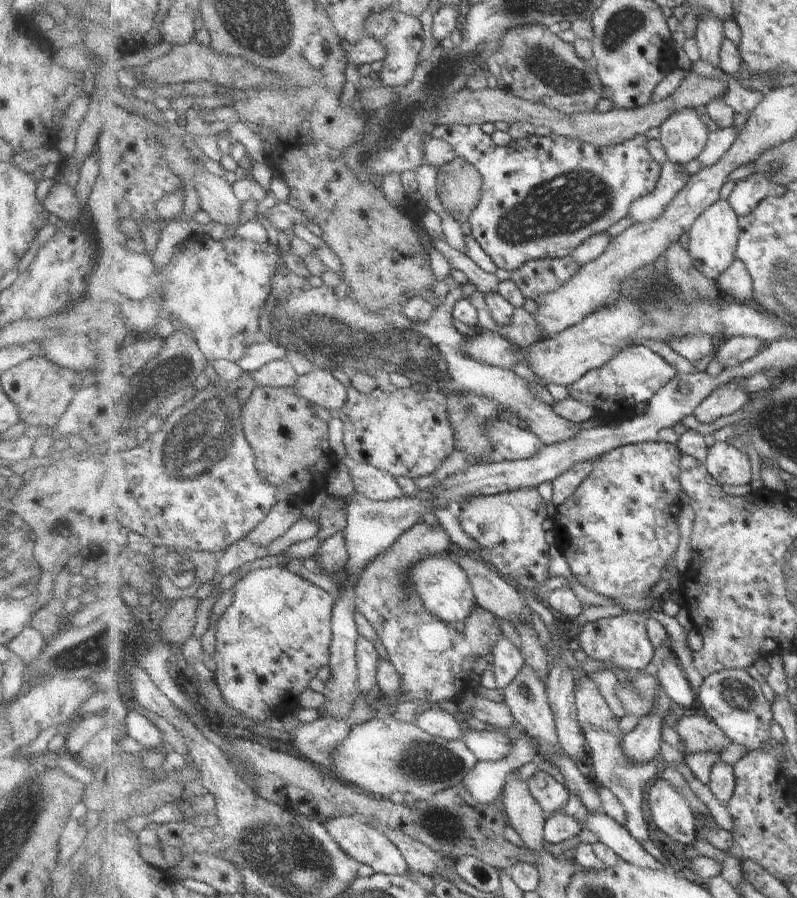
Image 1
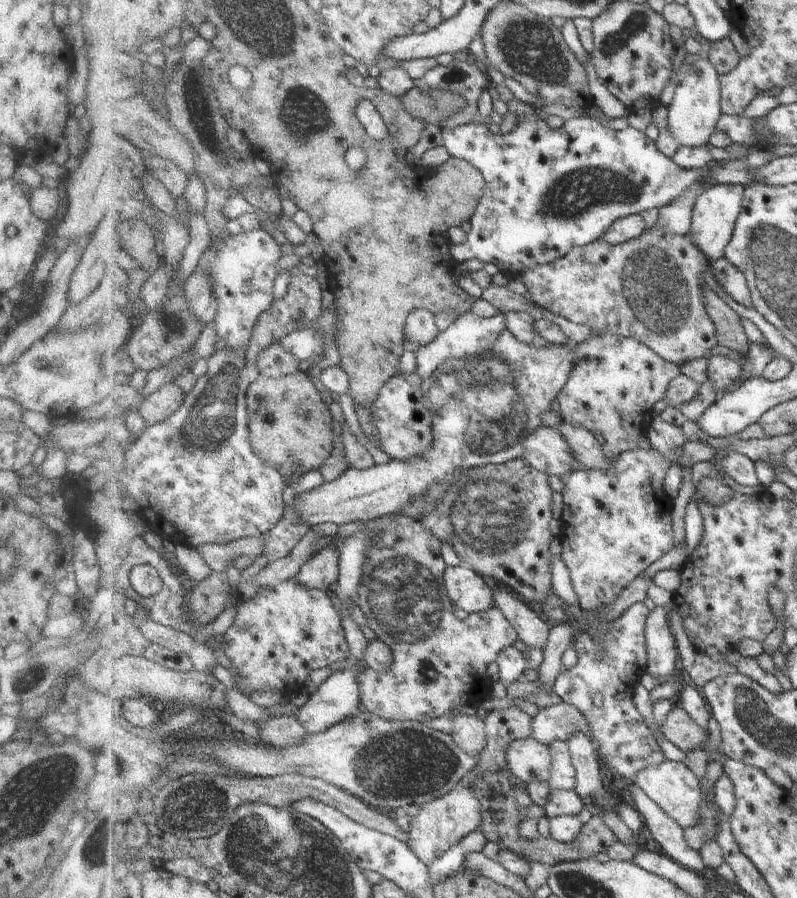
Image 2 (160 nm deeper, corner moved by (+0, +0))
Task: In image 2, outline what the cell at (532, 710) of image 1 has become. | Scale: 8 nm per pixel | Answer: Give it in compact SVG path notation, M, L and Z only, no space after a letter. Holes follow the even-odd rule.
M566 741L550 743L553 753L552 778L548 780L553 791L575 791L578 785L577 771Z

